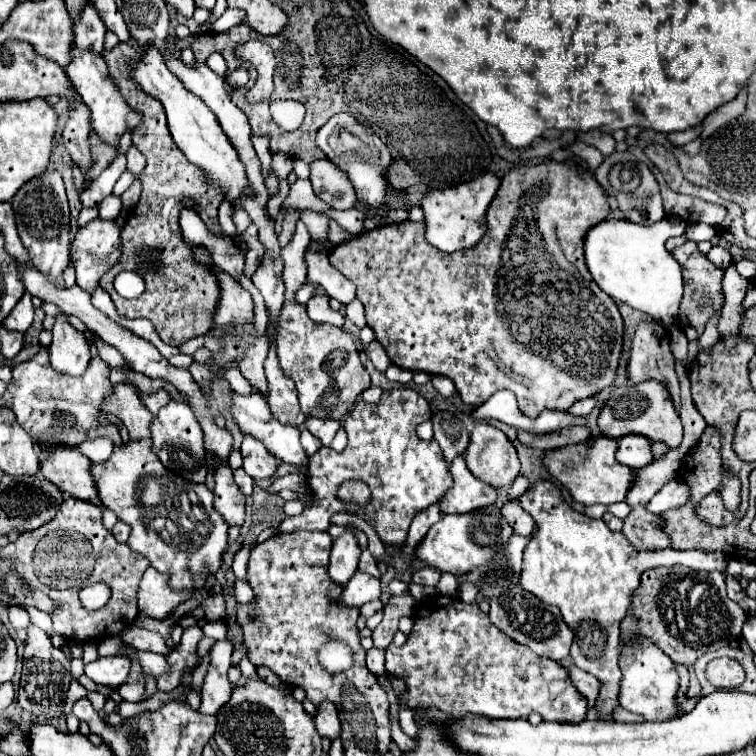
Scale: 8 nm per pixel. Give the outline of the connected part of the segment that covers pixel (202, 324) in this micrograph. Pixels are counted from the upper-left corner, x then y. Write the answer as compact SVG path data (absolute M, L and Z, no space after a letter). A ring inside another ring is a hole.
M121 42L115 50L105 52L105 62L109 66L109 76L119 86L121 94L125 94L125 102L129 102L129 106L133 106L133 110L141 110L141 118L143 120L141 120L141 126L137 126L137 130L133 130L133 144L147 158L147 166L145 166L145 170L139 176L142 186L141 198L131 208L131 212L127 216L127 222L125 222L125 226L121 230L121 244L123 244L121 262L117 266L113 266L101 278L101 288L111 294L111 298L115 302L115 308L117 308L119 314L123 314L127 318L147 318L147 320L151 320L153 326L155 326L155 330L157 330L157 334L159 334L159 338L165 344L181 346L183 342L187 342L187 340L191 340L195 336L201 336L207 330L211 330L211 326L213 326L213 310L217 308L217 298L221 298L221 292L219 292L217 276L215 276L213 268L197 262L193 258L193 244L187 244L183 240L181 226L179 226L179 214L185 208L183 202L187 198L191 198L193 202L197 202L195 204L195 210L201 216L201 220L207 224L207 228L213 234L217 234L217 236L225 236L225 234L221 234L221 226L217 222L219 190L217 190L217 186L209 186L209 182L205 182L205 174L195 172L195 166L185 158L185 154L181 154L181 150L177 150L177 144L175 142L169 142L169 130L167 130L167 120L165 120L163 106L155 98L143 94L141 88L129 76L129 64L133 62L131 56L135 58L135 46L127 44L127 42ZM123 270L137 272L145 280L145 292L139 298L127 300L127 298L121 298L115 292L113 280L115 280L117 272L123 272Z

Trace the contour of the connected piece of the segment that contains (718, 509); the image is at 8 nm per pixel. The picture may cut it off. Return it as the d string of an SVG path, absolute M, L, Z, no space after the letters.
M712 492L697 504L695 514L697 514L701 520L709 522L709 524L723 526L723 524L731 524L731 522L735 522L735 520L741 520L748 506L749 504L747 504L747 506L741 506L740 504L737 512L727 512L725 506L723 506L723 502L721 502L721 498L719 498L719 494L717 492Z

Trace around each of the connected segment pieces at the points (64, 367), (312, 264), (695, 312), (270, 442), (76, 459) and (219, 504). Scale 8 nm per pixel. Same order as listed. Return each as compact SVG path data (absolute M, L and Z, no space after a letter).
M59 312L55 316L55 324L51 328L53 342L49 346L51 354L51 366L65 374L81 374L89 364L89 344L77 328L69 324L69 318L65 312Z
M305 252L307 258L307 278L311 284L315 286L323 286L325 292L329 294L329 298L337 298L339 302L347 304L355 298L355 286L343 278L343 274L339 270L335 270L329 264L329 258L325 254L315 254L315 252Z
M685 242L683 246L677 246L677 250L673 250L673 258L681 264L683 270L683 286L685 286L685 294L681 298L681 306L679 306L679 324L681 330L685 332L685 336L689 340L695 340L701 336L707 320L713 316L713 312L723 304L723 294L721 294L721 278L723 278L723 270L715 268L707 256L703 256L697 248L695 242Z
M233 394L231 400L235 422L239 424L243 434L251 434L261 440L277 460L283 460L287 464L301 464L303 460L307 460L307 454L299 442L299 430L277 422L271 416L263 396Z
M55 448L41 460L43 476L63 494L103 506L103 502L97 498L97 486L93 486L93 474L89 474L89 466L93 466L93 462L77 452L77 448Z
M229 464L215 470L215 510L223 516L227 526L241 526L245 522L245 496L233 482Z

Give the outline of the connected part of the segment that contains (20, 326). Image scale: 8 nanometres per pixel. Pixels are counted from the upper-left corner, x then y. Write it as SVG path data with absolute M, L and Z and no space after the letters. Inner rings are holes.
M29 292L23 294L23 298L17 302L17 306L11 310L11 314L3 320L3 326L9 330L27 332L33 324L32 296Z

